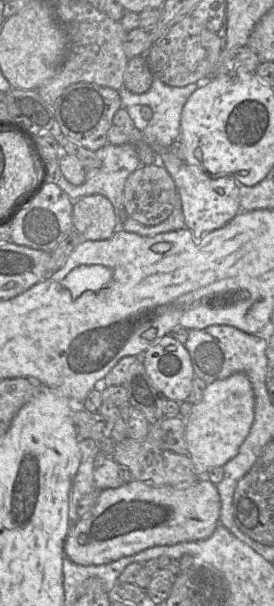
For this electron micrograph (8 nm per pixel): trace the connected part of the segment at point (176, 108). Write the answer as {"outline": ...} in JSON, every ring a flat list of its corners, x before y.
{"outline":[[154,77,150,89,142,94,136,94,123,86,118,90,123,108,132,105,147,105,153,111,151,120,142,131,144,140,158,153,158,150,168,149,168,147,180,137,180,120,184,104,189,96,198,88,207,84,206,79,201,79,196,83,184,87,174,87,163,83]]}

